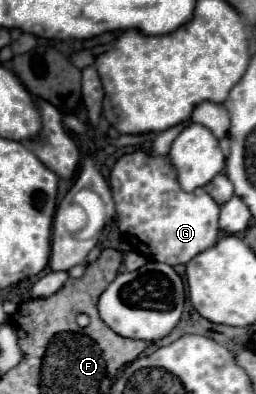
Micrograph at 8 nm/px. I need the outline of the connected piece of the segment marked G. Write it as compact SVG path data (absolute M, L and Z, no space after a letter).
M140 150L122 156L112 168L110 186L116 202L118 228L124 240L148 260L166 262L170 266L188 264L196 254L216 244L218 204L204 192L204 188L184 192L178 186L168 156L152 156Z

